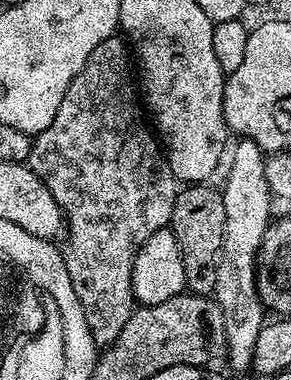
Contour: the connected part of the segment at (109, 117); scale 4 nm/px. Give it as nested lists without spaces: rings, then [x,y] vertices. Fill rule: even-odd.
[[[123,38],[102,41],[102,45],[90,53],[78,77],[70,81],[70,89],[66,89],[66,97],[62,97],[54,121],[33,138],[26,164],[44,182],[46,189],[50,189],[54,201],[58,201],[62,209],[66,239],[68,235],[68,244],[62,247],[66,273],[70,273],[74,297],[78,297],[78,305],[82,305],[90,337],[100,349],[110,346],[114,337],[122,333],[126,321],[130,321],[134,310],[132,270],[136,254],[148,238],[171,224],[178,190],[178,180],[164,158],[153,128],[146,122],[134,75],[132,79],[132,67],[134,71],[130,47]]]

